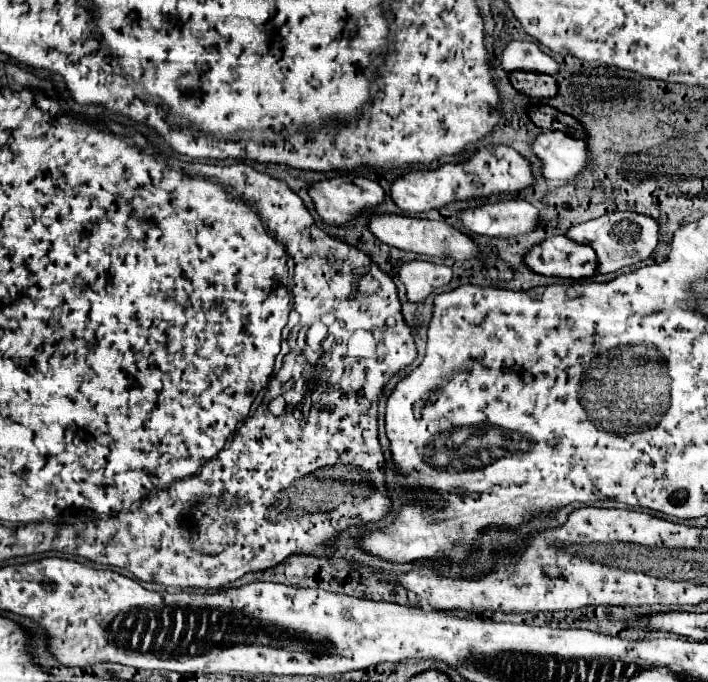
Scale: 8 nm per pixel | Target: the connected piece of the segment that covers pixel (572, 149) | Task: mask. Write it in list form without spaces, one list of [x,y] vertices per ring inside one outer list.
[[[540,132],[532,144],[534,154],[542,162],[542,176],[546,180],[574,180],[588,166],[590,152],[584,140],[566,132]]]

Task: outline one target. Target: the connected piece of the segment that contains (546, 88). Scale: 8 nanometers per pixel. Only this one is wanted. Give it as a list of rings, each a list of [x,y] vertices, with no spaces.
[[[510,72],[508,74],[510,82],[514,88],[530,98],[542,100],[542,98],[552,98],[558,92],[554,76],[548,74],[534,74],[534,72]]]

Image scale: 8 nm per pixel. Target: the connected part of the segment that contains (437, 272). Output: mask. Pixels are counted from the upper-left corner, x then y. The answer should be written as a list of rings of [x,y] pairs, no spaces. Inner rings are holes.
[[[412,260],[404,262],[398,270],[400,282],[406,286],[410,302],[422,302],[430,292],[440,288],[440,284],[448,284],[452,280],[452,270],[444,264]]]

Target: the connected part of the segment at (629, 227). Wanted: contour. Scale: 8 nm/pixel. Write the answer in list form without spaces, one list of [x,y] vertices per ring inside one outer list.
[[[616,210],[612,214],[604,214],[600,218],[570,226],[566,232],[566,238],[576,240],[578,244],[592,246],[598,256],[598,274],[610,274],[624,266],[638,264],[654,252],[658,244],[658,222],[650,216],[642,216],[630,210],[626,212]]]

